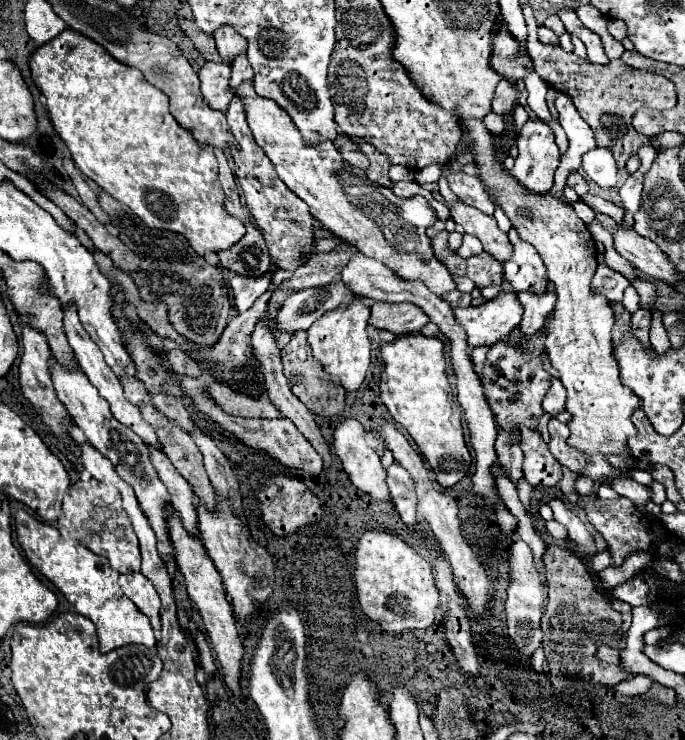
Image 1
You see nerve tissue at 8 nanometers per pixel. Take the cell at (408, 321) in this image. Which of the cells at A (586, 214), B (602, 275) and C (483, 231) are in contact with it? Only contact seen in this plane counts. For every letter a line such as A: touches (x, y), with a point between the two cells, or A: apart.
A: apart
B: apart
C: apart

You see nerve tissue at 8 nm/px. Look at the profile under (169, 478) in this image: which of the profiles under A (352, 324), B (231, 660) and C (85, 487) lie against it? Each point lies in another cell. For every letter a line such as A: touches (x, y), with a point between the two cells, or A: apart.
A: apart
B: touches (183, 524)
C: apart

